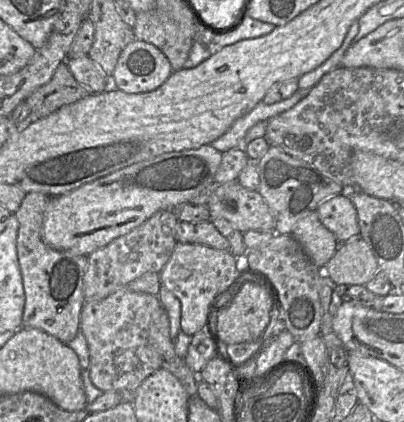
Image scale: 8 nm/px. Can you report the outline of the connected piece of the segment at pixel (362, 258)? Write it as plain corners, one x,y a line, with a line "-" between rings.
360,236
340,244
323,268
336,285
366,285
378,270
374,254

